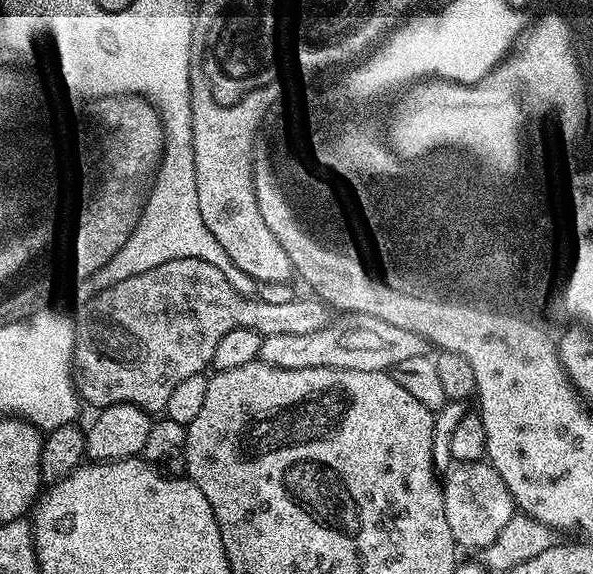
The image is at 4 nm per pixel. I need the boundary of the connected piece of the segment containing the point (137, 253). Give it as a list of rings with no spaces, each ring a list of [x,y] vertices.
[[[189,175],[170,176],[167,180],[158,178],[155,181],[147,205],[144,206],[143,217],[132,231],[128,242],[116,251],[115,256],[103,268],[93,274],[92,280],[103,290],[176,258],[200,258],[204,262],[212,262],[212,266],[220,266],[220,271],[224,278],[228,278],[228,282],[232,282],[232,290],[236,290],[236,294],[249,296],[255,291],[253,288],[256,288],[256,282],[244,274],[244,270],[236,267],[232,258],[224,254],[224,246],[212,238],[212,230],[204,226],[204,218],[200,218],[197,202],[196,182]]]

